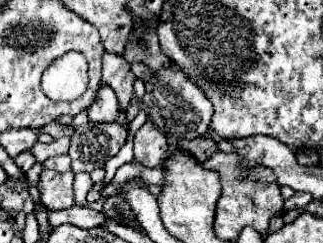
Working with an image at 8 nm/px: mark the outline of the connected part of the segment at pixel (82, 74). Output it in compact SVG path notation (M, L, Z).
M69 51L58 57L42 77L42 91L52 101L74 101L78 99L88 85L88 65L84 56Z

